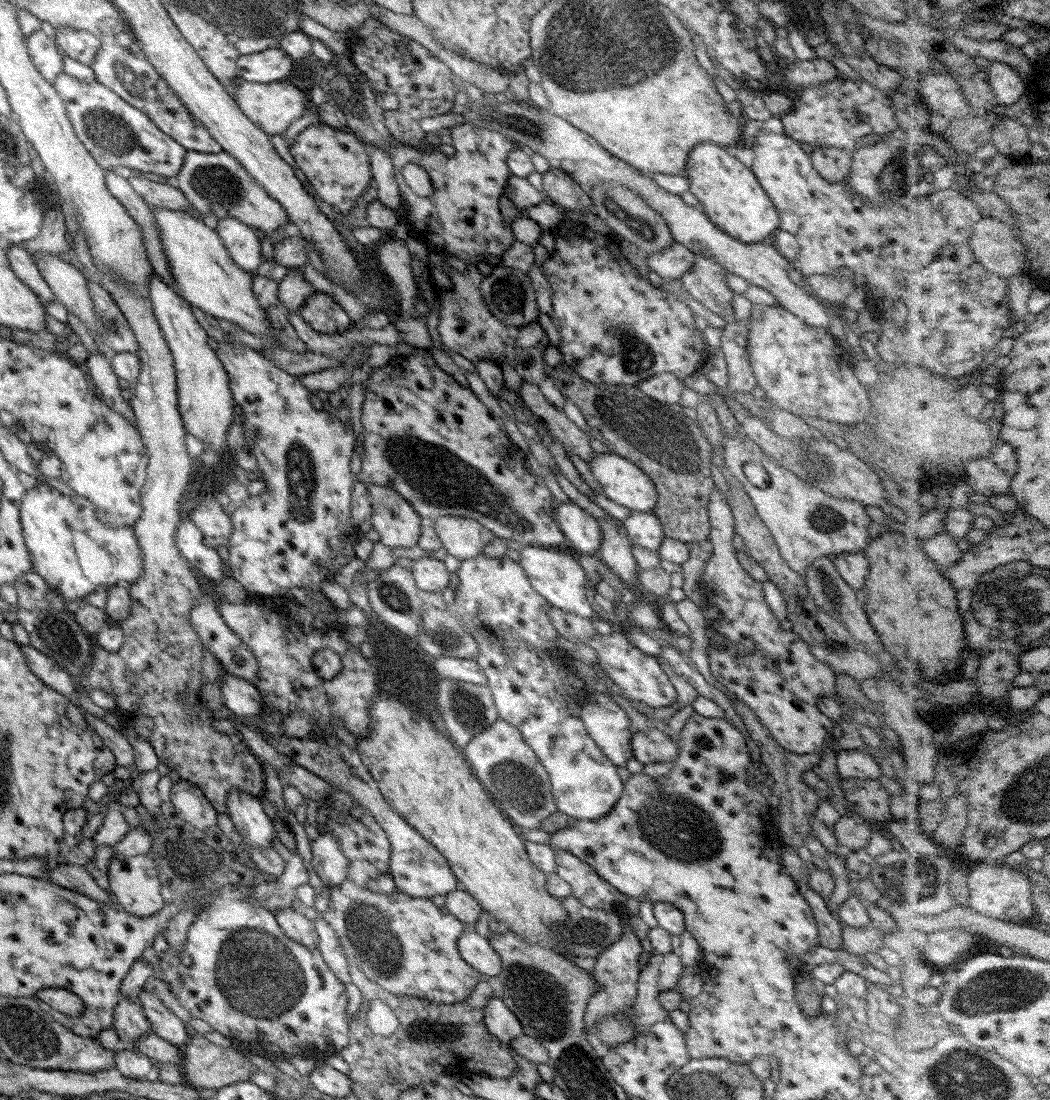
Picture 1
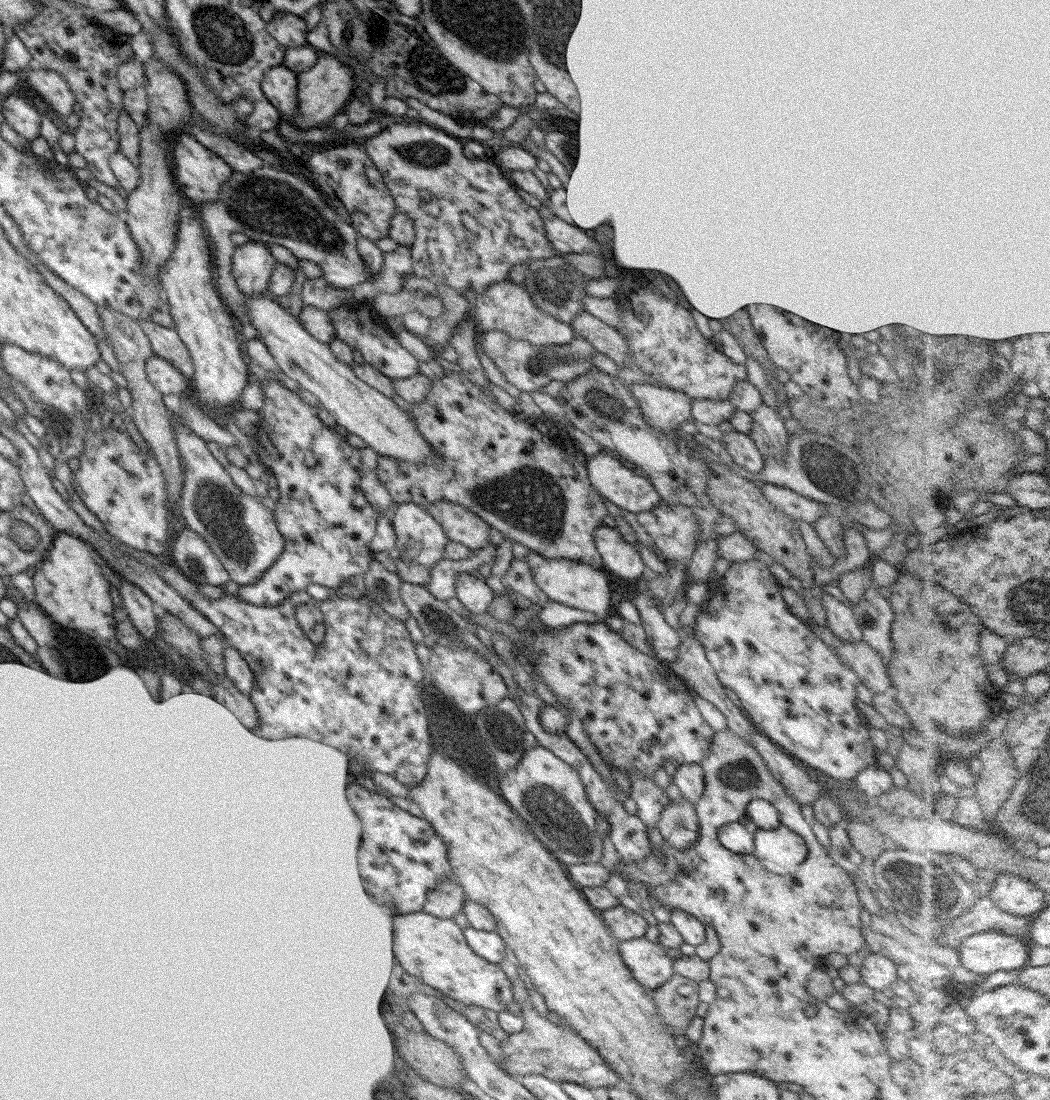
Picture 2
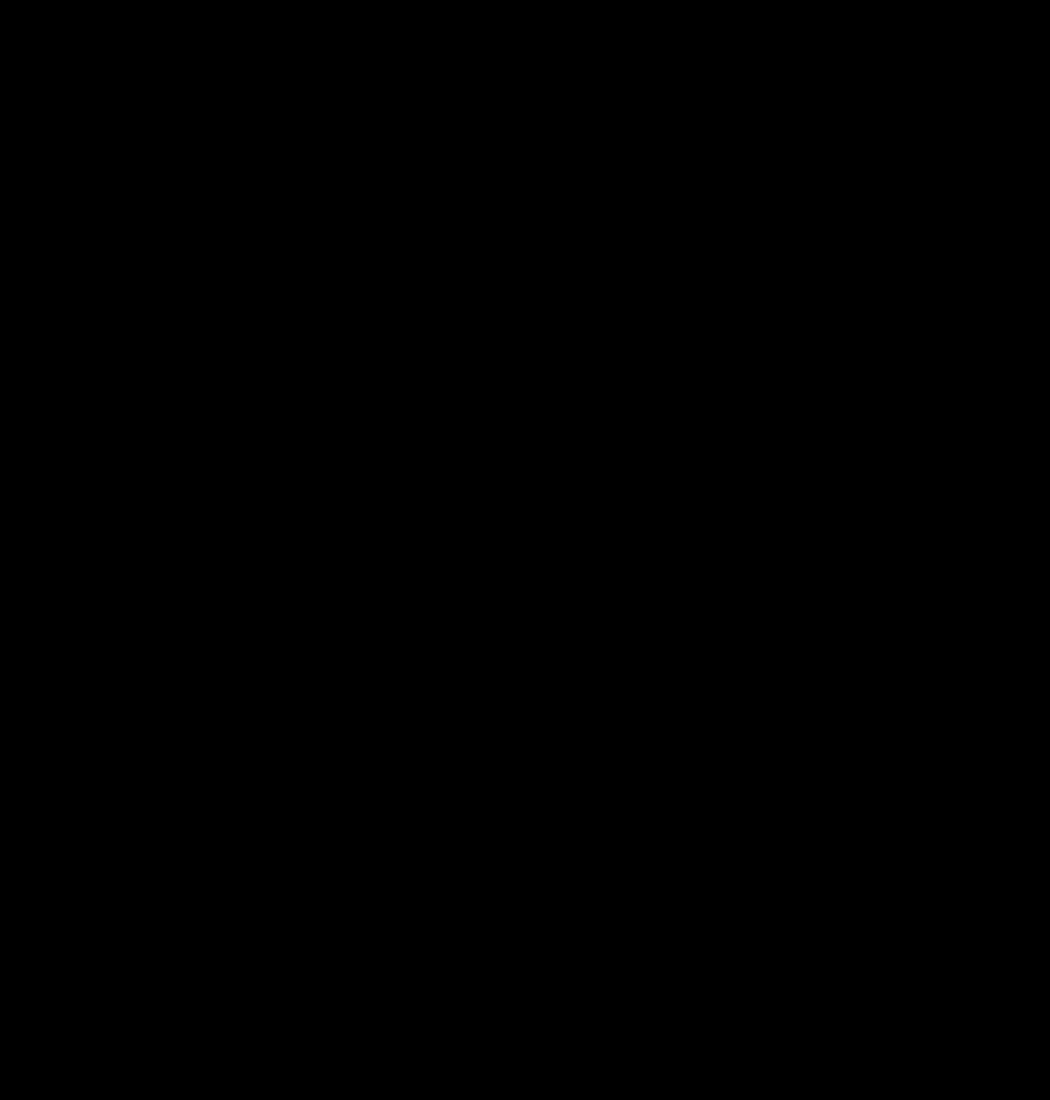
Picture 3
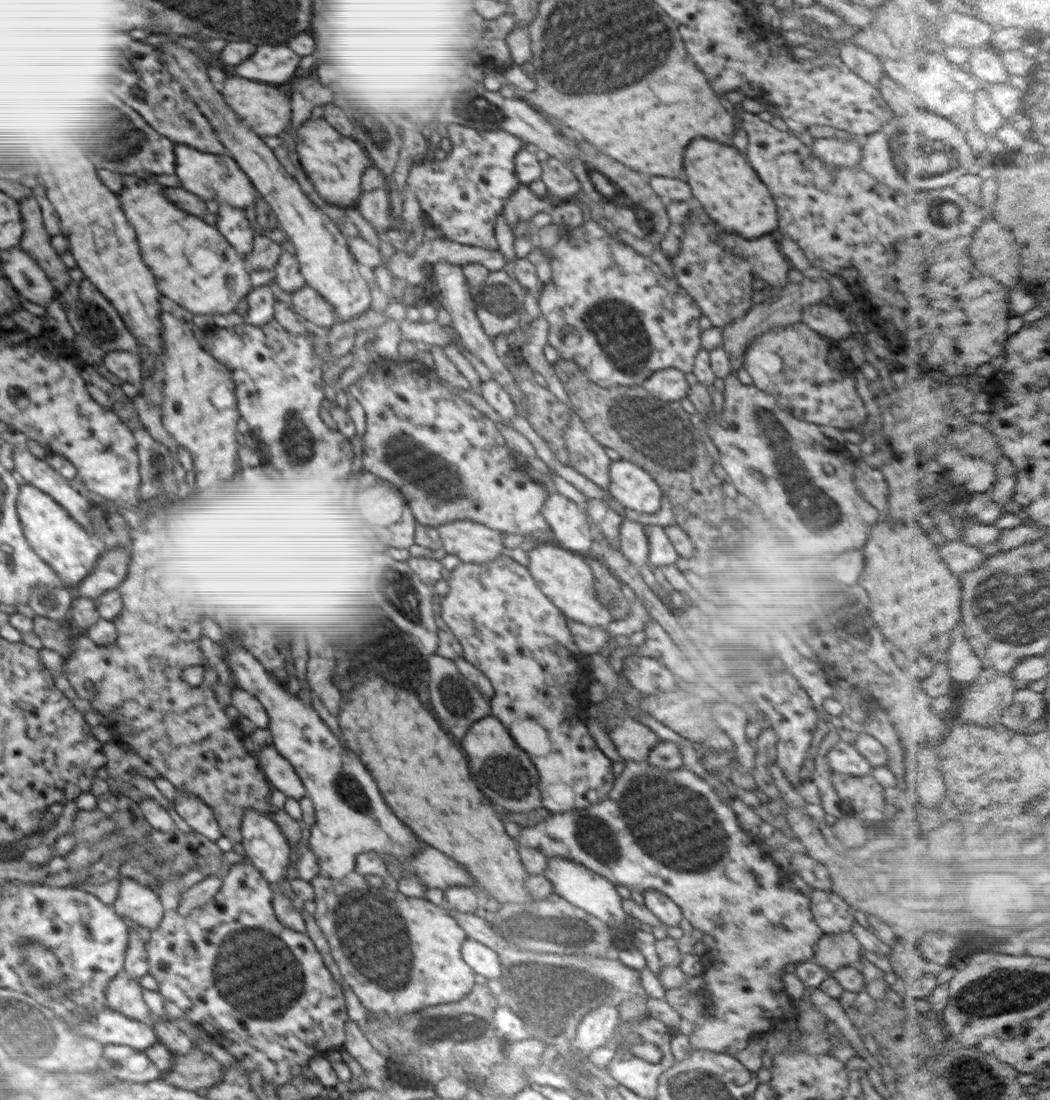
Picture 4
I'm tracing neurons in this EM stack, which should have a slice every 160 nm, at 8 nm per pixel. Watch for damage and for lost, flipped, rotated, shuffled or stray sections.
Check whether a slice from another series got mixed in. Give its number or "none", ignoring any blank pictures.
none

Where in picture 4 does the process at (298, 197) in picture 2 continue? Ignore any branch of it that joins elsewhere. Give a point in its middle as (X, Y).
(221, 179)

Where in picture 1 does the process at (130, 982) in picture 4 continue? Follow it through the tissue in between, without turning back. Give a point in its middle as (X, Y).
(129, 1020)

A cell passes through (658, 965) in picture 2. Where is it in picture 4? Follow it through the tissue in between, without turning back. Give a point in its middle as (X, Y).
(595, 1029)

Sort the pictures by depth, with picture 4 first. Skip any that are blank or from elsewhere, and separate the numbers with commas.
4, 1, 2

